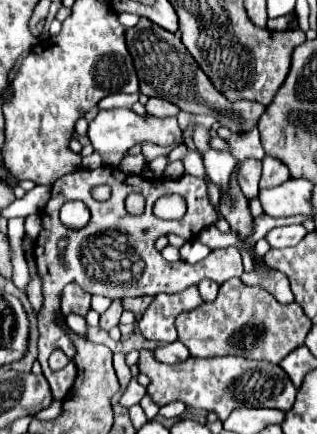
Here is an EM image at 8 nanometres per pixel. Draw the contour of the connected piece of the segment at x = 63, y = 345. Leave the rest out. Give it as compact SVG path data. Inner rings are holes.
M101 166L95 170L85 170L79 168L71 174L61 176L53 186L51 186L51 198L41 210L41 230L35 240L35 262L39 266L39 276L43 278L43 306L37 312L37 326L39 326L39 340L37 340L37 350L39 350L39 362L43 368L43 376L47 378L51 386L53 400L63 400L67 392L71 390L75 382L75 362L69 360L69 364L61 370L51 370L49 368L49 354L55 348L61 348L69 358L75 356L75 346L71 338L55 326L55 316L61 316L61 322L65 322L65 314L59 308L59 296L63 288L69 282L77 282L85 292L89 294L99 294L99 296L111 296L115 298L131 298L131 296L145 296L145 294L175 294L181 292L189 286L197 286L203 278L209 278L217 282L219 286L227 282L229 278L239 278L243 274L243 262L241 262L241 252L237 248L223 248L211 252L205 260L199 264L187 264L187 262L167 262L161 252L157 252L155 242L161 236L167 236L171 232L183 232L191 234L189 230L203 230L205 226L215 224L217 214L211 208L209 196L207 196L207 186L203 178L197 176L181 176L177 180L169 178L155 178L147 180L143 176L133 176L125 174L119 168L113 166ZM107 184L111 188L111 198L105 202L99 202L93 198L91 190L95 186ZM131 192L139 192L147 200L147 208L143 216L129 216L125 210L125 196ZM167 194L181 194L187 200L187 212L181 220L161 220L153 214L153 204L157 198L167 196ZM69 200L83 200L89 210L91 210L91 220L87 226L79 230L67 230L61 220L59 220L59 208L69 202ZM67 236L69 244L63 256L59 256L57 242Z

